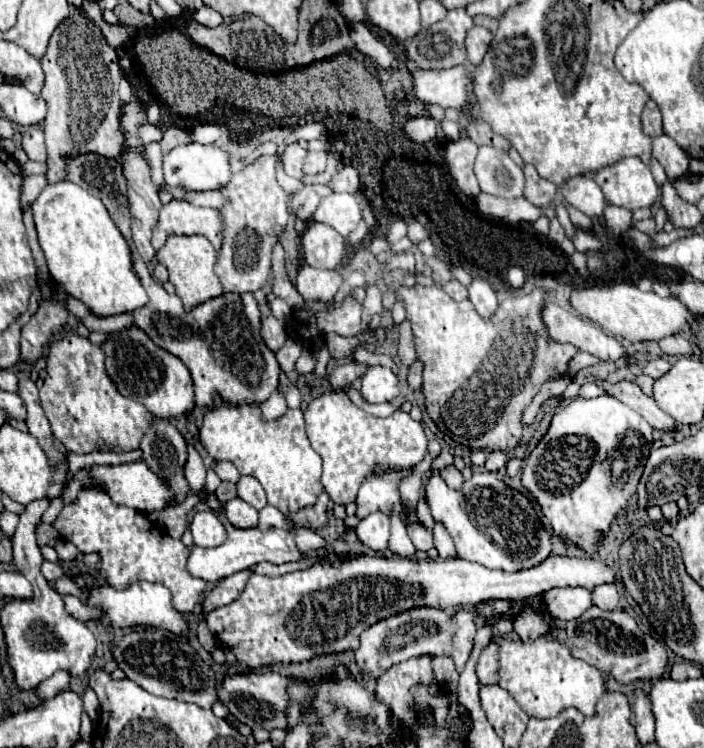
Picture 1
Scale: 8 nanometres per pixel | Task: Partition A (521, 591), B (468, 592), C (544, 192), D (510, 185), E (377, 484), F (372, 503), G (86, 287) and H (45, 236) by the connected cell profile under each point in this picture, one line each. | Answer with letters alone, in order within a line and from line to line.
A B
C
D
E F
G H

